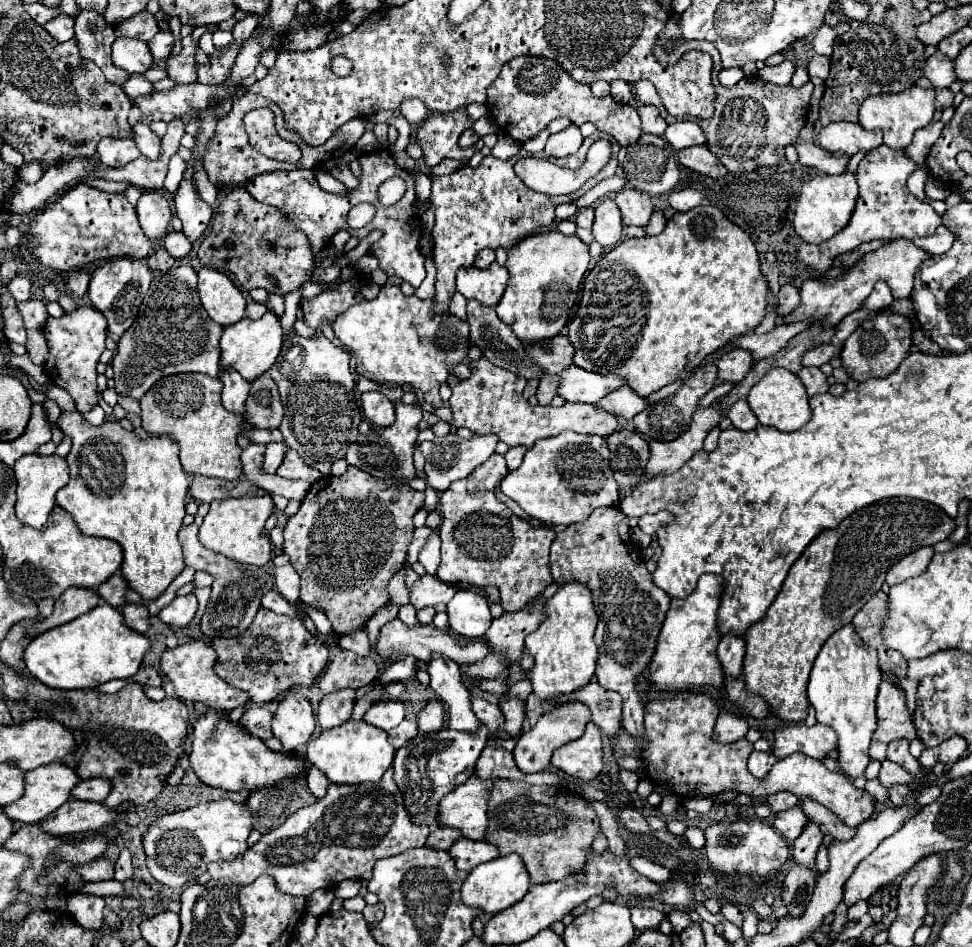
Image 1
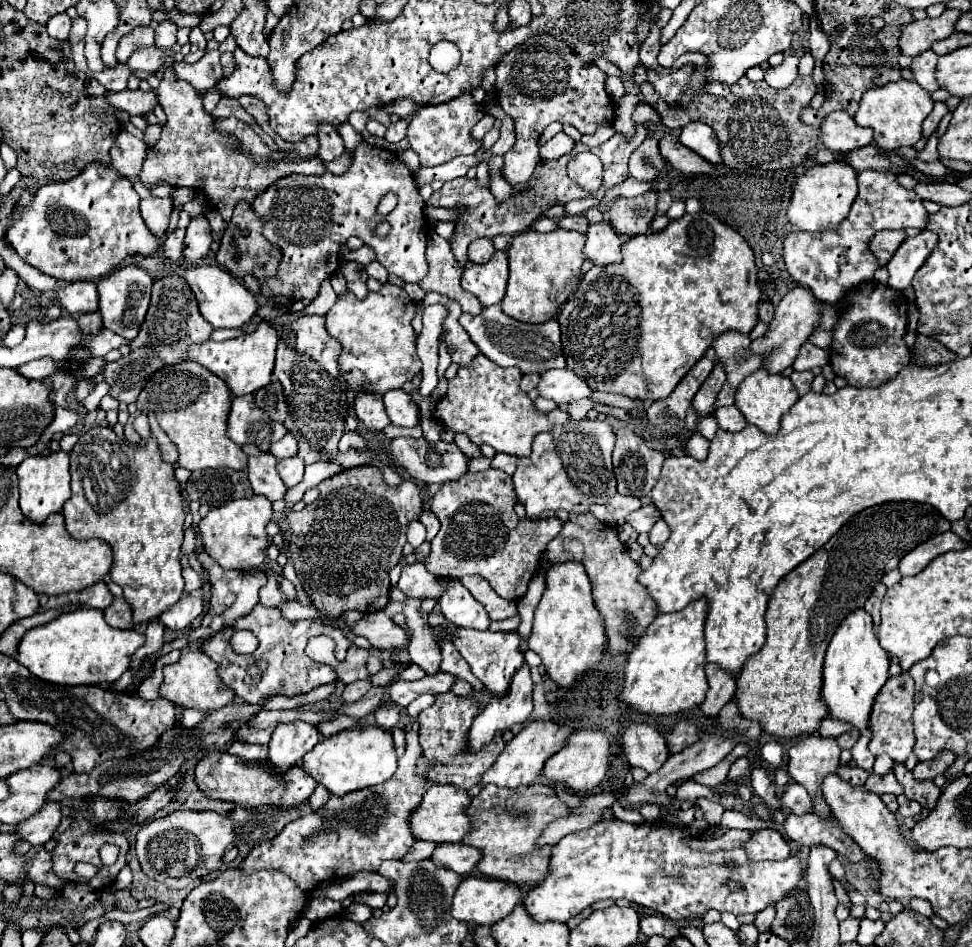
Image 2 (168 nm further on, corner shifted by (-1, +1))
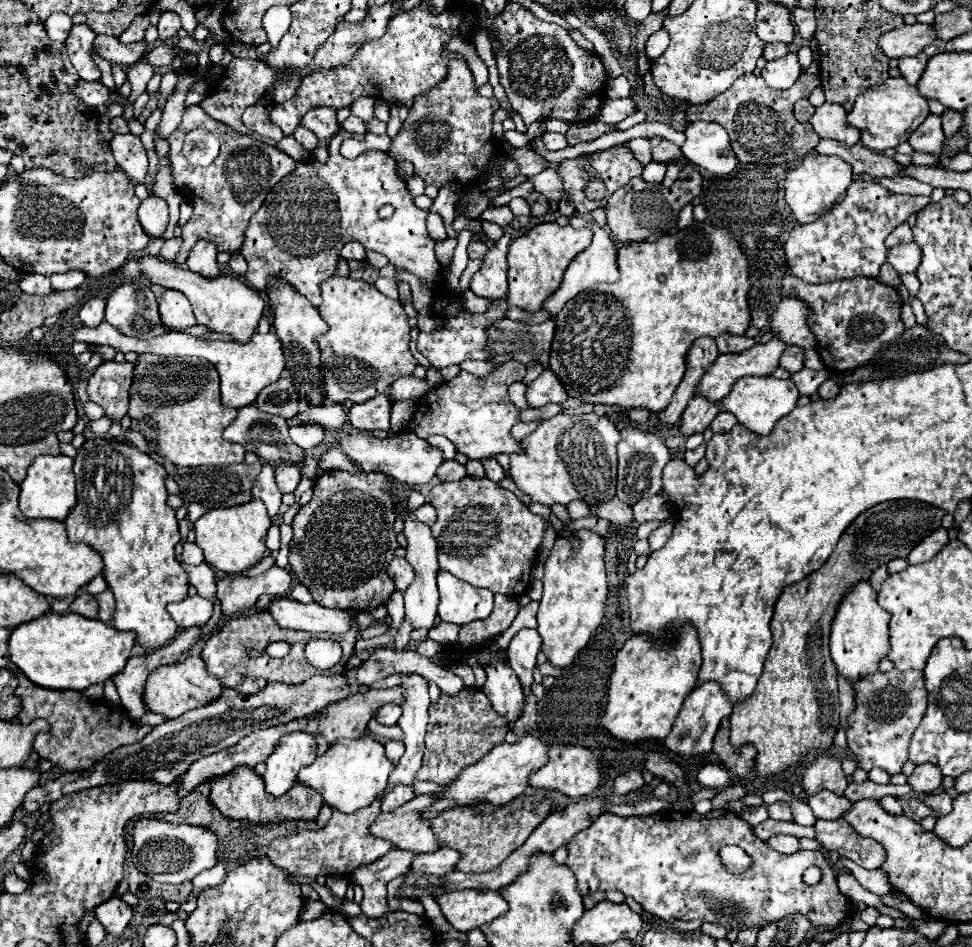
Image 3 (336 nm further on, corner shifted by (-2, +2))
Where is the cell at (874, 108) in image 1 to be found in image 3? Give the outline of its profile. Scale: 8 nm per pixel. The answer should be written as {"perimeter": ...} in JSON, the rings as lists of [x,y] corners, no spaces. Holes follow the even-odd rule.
{"perimeter":[[[902,76],[888,78],[882,84],[868,88],[854,102],[852,112],[846,116],[846,124],[860,130],[860,142],[872,150],[882,152],[886,148],[896,148],[900,142],[906,142],[908,136],[924,122],[928,116],[928,102],[920,96],[920,92],[910,86]]]}

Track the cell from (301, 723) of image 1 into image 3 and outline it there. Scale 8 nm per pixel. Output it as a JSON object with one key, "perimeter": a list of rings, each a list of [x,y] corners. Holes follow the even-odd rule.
{"perimeter":[[[292,732],[276,746],[276,752],[266,760],[264,784],[270,796],[282,796],[288,792],[300,768],[310,766],[316,758],[316,740],[306,732]]]}

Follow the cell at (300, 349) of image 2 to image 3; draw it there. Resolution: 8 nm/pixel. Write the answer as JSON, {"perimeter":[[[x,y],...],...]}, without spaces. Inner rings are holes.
{"perimeter":[[[278,276],[268,278],[268,300],[270,300],[270,312],[274,316],[274,328],[276,334],[282,342],[284,348],[284,356],[286,356],[286,370],[290,376],[294,376],[294,384],[296,388],[300,388],[300,404],[302,408],[308,406],[322,406],[324,398],[320,392],[320,350],[316,344],[316,336],[324,334],[328,330],[326,322],[322,320],[322,316],[318,314],[318,310],[304,298],[300,296],[300,292],[296,292],[296,288],[292,288],[292,284],[284,282]]]}

